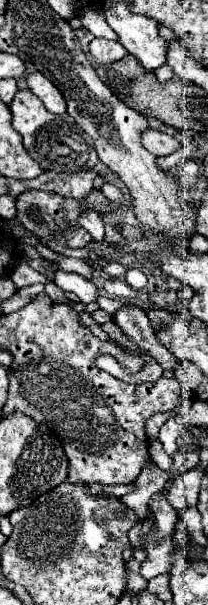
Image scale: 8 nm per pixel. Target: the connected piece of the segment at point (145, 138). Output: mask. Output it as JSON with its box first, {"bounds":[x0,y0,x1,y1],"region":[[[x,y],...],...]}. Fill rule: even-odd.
{"bounds":[141,128,179,156],"region":[[[151,128],[141,134],[141,144],[153,156],[167,156],[167,154],[173,154],[175,150],[179,150],[179,142],[173,136],[167,136],[167,134],[151,130]]]}

